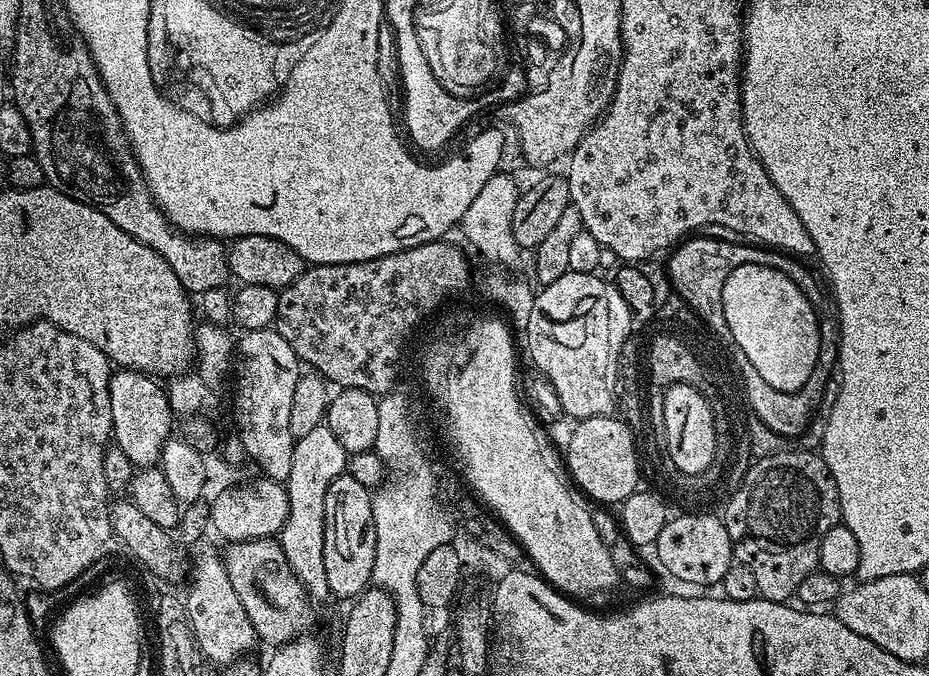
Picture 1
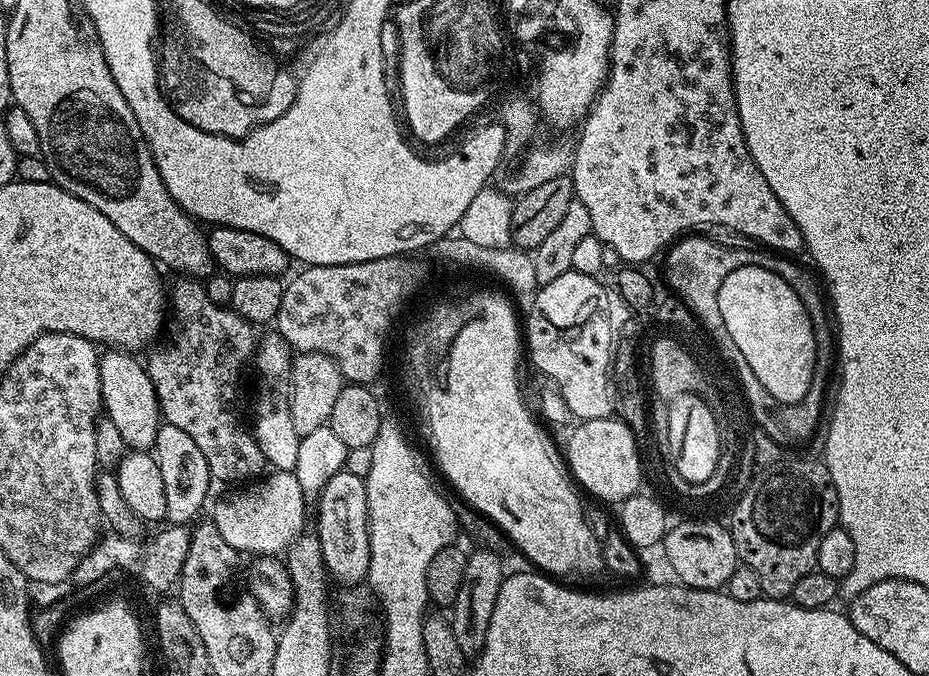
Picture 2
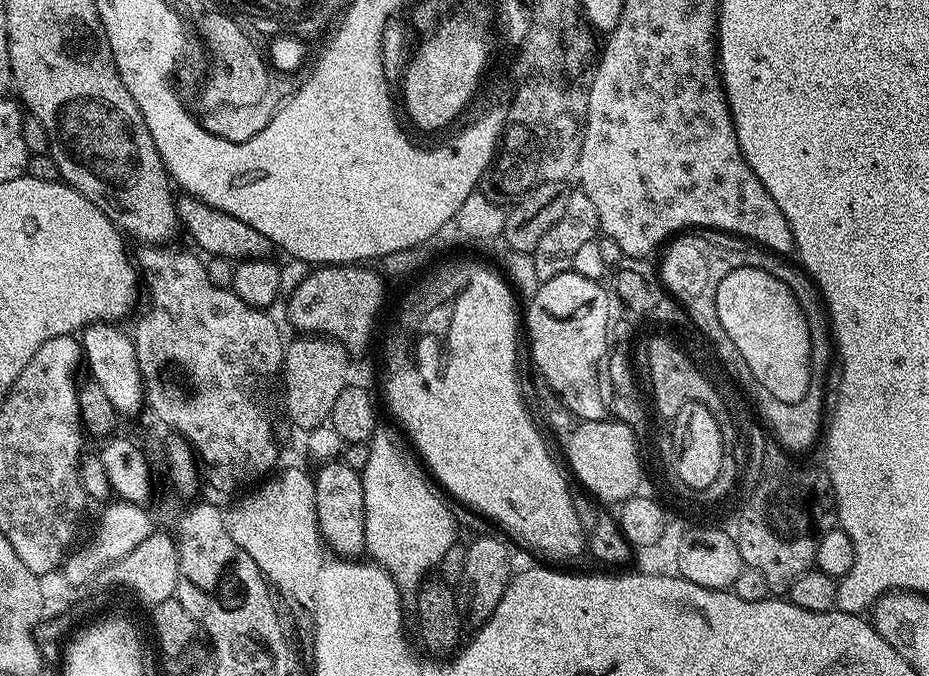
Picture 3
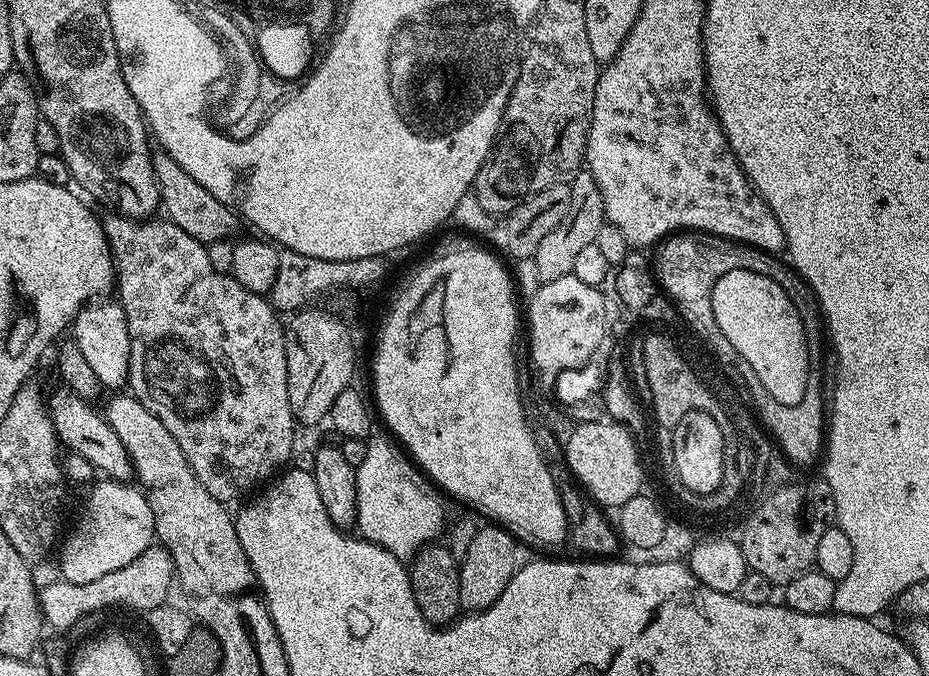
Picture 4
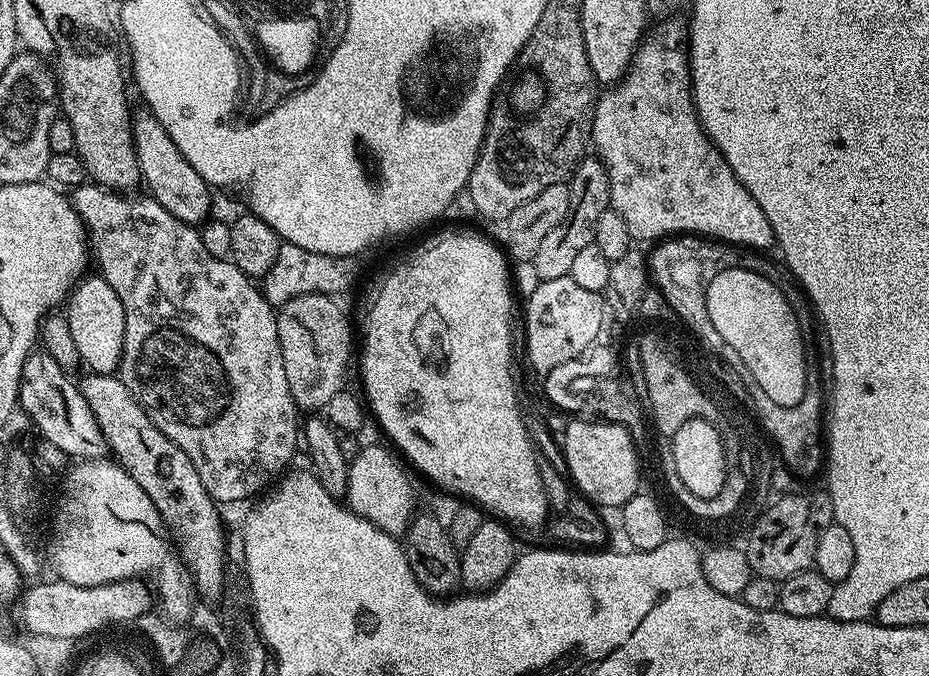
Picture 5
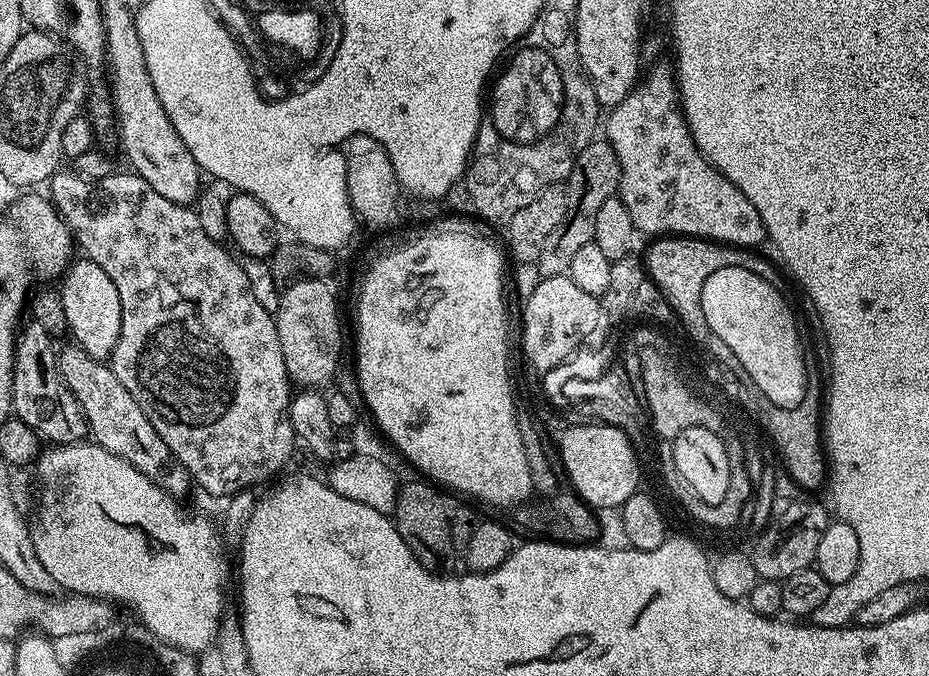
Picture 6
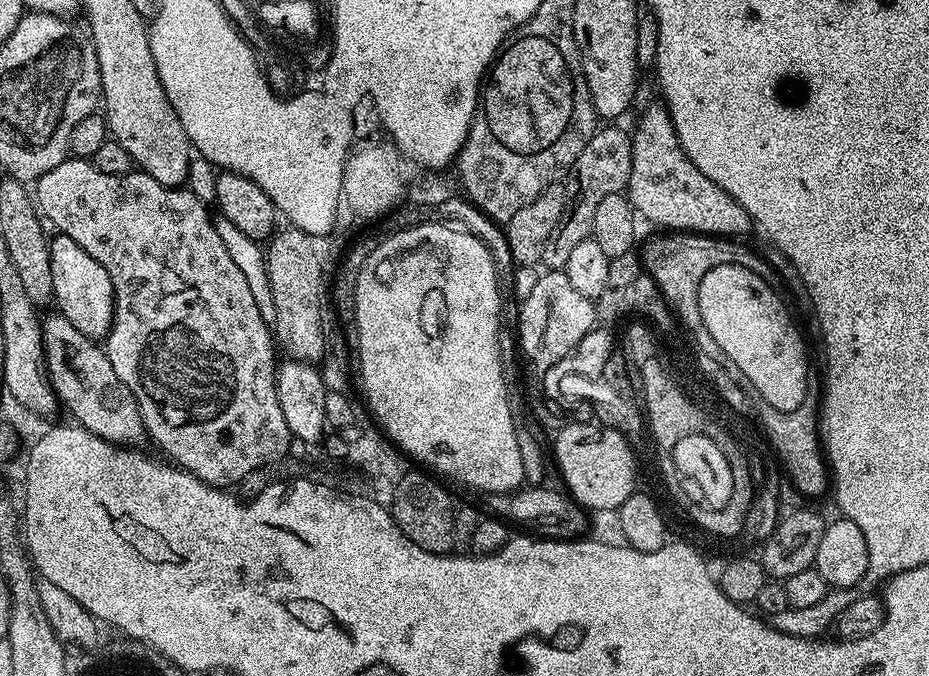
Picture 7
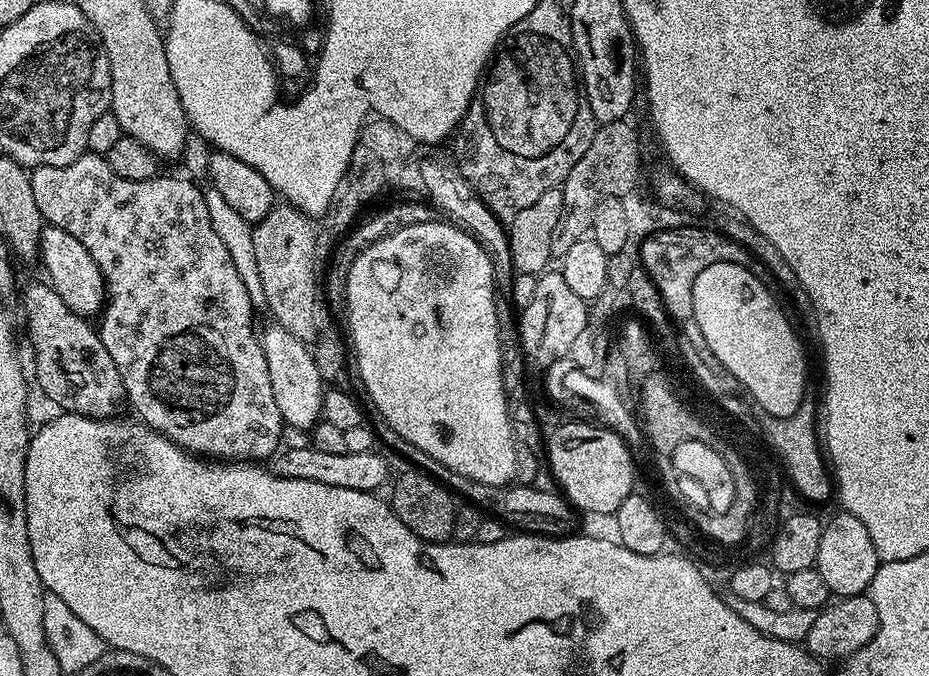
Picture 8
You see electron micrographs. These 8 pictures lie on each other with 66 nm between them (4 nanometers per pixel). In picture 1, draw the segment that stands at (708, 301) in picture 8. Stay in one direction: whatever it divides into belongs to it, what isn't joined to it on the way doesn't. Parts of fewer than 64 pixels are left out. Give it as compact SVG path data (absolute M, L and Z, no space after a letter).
M743 264L726 278L722 289L722 306L726 324L730 328L739 355L750 360L751 365L775 390L794 392L803 388L818 362L820 346L820 320L814 304L786 274L766 265Z

